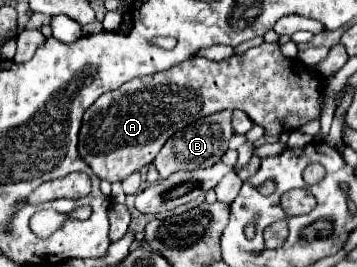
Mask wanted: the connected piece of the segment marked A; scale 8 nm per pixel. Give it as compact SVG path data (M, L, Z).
M263 43L259 47L245 51L243 55L233 55L223 61L193 57L173 69L149 77L133 79L117 91L103 93L83 115L83 123L79 131L79 155L85 159L87 165L91 165L93 173L99 179L115 183L115 181L123 181L129 173L149 165L155 159L155 155L161 151L165 141L173 137L173 133L181 131L183 127L191 125L193 121L205 115L223 109L241 109L251 117L253 123L265 129L265 135L281 135L295 131L313 119L319 119L325 105L325 97L327 97L325 79L317 73L317 69L305 65L301 59L283 57L277 43Z

